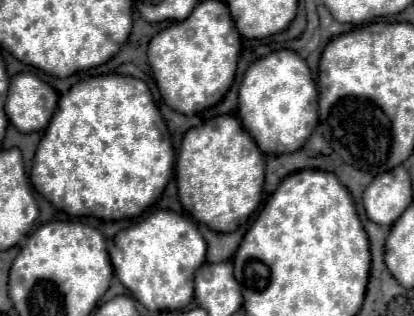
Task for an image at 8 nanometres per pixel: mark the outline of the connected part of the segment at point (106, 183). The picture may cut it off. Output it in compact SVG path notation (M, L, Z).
M96 75L80 81L60 97L56 113L38 143L30 171L32 185L54 207L72 217L98 217L118 221L140 215L164 191L174 169L174 149L166 123L152 101L144 81L128 75Z

